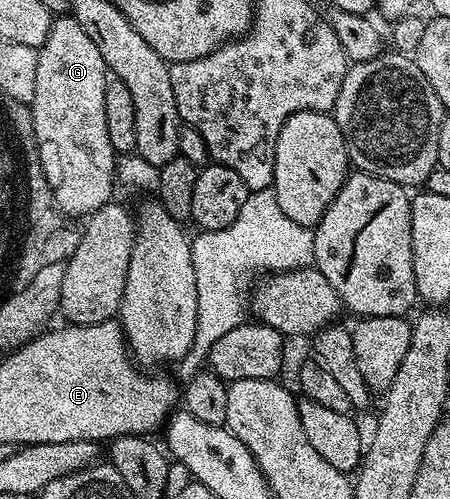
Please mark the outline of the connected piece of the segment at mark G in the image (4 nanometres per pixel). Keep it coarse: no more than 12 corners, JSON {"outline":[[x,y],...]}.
{"outline":[[74,16],[38,47],[29,104],[64,215],[117,190],[109,71]]}

